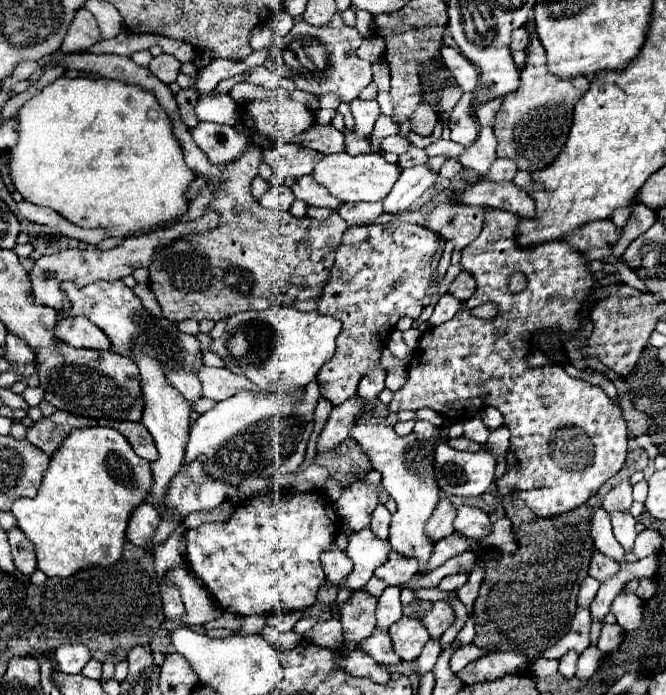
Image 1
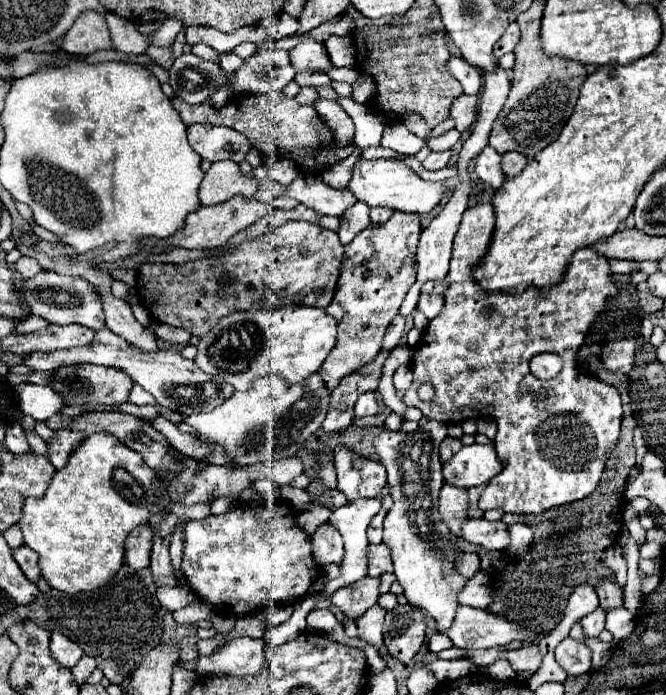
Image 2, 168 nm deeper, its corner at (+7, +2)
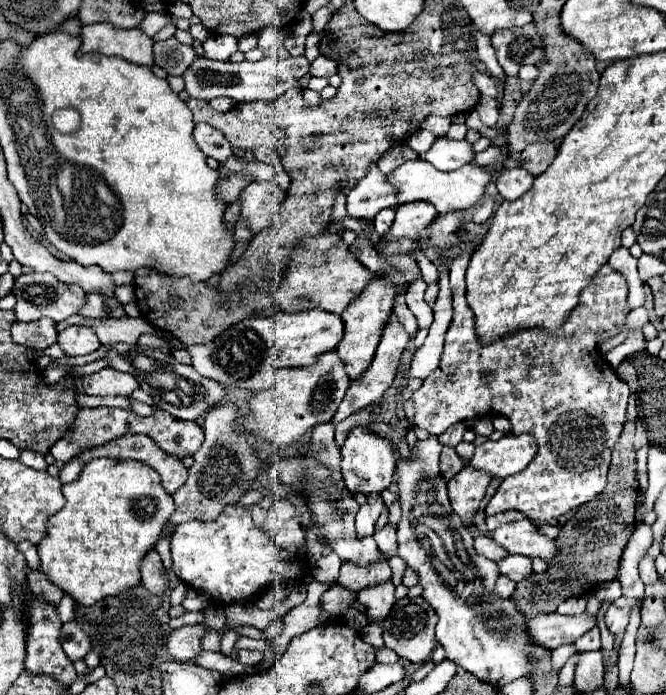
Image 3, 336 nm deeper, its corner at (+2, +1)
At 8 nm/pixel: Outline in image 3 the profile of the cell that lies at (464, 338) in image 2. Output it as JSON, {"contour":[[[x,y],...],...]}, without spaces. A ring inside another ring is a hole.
{"contour":[[[463,250],[463,252],[461,252],[457,258],[453,258],[453,262],[451,262],[453,320],[451,320],[451,326],[449,326],[447,336],[445,336],[445,348],[443,348],[443,356],[441,356],[441,362],[439,362],[437,370],[433,370],[433,372],[425,378],[423,386],[421,386],[417,392],[413,392],[415,426],[427,430],[429,434],[437,434],[437,436],[439,436],[439,434],[443,434],[451,424],[457,424],[457,422],[463,422],[463,420],[471,420],[471,418],[477,418],[477,416],[489,416],[489,412],[495,412],[495,414],[505,416],[505,418],[511,422],[511,434],[515,434],[515,436],[519,436],[519,434],[529,434],[529,436],[533,436],[533,438],[537,440],[537,454],[533,456],[533,460],[529,462],[529,466],[527,466],[525,470],[521,470],[519,474],[513,474],[513,476],[509,476],[509,478],[505,478],[505,480],[501,482],[501,486],[497,488],[495,496],[489,500],[489,504],[487,504],[487,508],[485,508],[485,514],[491,516],[491,514],[497,514],[497,512],[503,512],[503,510],[519,510],[519,512],[523,512],[529,520],[533,520],[533,522],[537,522],[537,524],[547,524],[551,518],[557,518],[557,516],[561,516],[561,514],[565,514],[565,512],[569,512],[569,510],[573,510],[573,508],[577,508],[577,506],[589,502],[589,500],[593,500],[597,494],[603,492],[605,482],[607,482],[607,470],[609,470],[609,462],[611,462],[611,452],[613,452],[613,446],[615,446],[615,442],[617,442],[617,438],[619,438],[619,434],[621,434],[621,430],[623,430],[623,424],[625,424],[625,410],[627,410],[629,386],[627,386],[625,382],[621,382],[621,380],[615,376],[613,368],[607,366],[607,362],[601,358],[601,354],[597,352],[597,340],[599,340],[599,332],[605,332],[605,330],[607,330],[611,336],[615,336],[615,334],[621,330],[621,326],[623,326],[623,322],[625,322],[625,316],[627,316],[627,312],[629,312],[629,310],[627,310],[627,302],[625,302],[625,300],[627,300],[627,282],[625,282],[625,278],[623,278],[617,270],[613,270],[609,264],[603,264],[601,270],[595,274],[595,278],[589,282],[589,286],[581,290],[581,294],[579,294],[579,304],[571,310],[571,314],[567,316],[567,320],[565,320],[557,330],[549,332],[549,330],[545,330],[545,328],[523,328],[523,332],[517,330],[515,334],[505,334],[501,340],[497,338],[497,340],[491,342],[491,344],[483,344],[483,342],[479,340],[477,332],[475,332],[475,316],[473,316],[473,310],[469,308],[469,304],[467,304],[467,300],[465,300],[465,270],[467,270],[469,258],[471,258],[471,252],[469,252],[469,250]]]}

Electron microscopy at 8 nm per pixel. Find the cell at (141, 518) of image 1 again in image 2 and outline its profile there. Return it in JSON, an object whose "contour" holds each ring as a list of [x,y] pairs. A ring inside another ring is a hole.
{"contour":[[[150,525],[136,527],[126,539],[126,563],[130,567],[144,569],[150,565],[150,549],[152,549],[152,529]]]}

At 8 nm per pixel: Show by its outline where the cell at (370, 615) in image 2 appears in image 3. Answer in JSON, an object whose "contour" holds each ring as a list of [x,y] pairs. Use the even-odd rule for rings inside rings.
{"contour":[[[385,582],[381,586],[371,586],[369,590],[363,590],[357,594],[359,604],[363,604],[365,614],[371,624],[383,624],[389,610],[395,604],[395,586],[391,582]]]}

